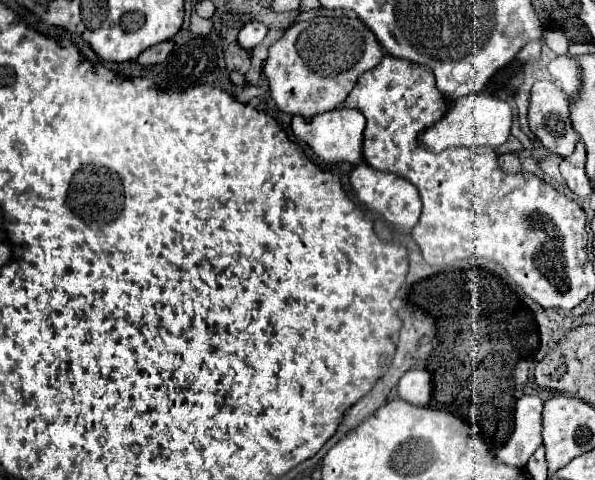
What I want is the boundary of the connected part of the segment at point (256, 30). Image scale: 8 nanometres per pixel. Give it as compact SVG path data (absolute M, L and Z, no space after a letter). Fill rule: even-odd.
M248 22L240 34L238 34L238 44L244 48L244 50L252 50L254 46L258 46L268 34L268 28L260 22Z

